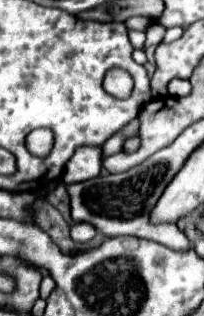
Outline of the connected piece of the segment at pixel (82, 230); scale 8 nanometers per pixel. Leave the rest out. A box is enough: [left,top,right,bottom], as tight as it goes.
[72,223,98,243]

